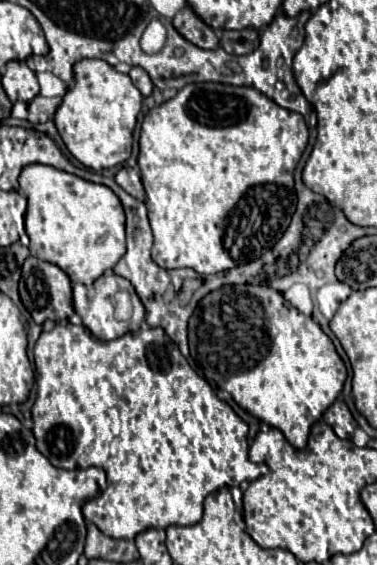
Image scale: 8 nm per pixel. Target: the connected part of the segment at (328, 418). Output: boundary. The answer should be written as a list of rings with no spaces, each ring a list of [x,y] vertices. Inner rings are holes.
[[[335,400],[333,406],[323,414],[323,420],[335,430],[335,434],[339,438],[351,438],[357,428],[357,422],[353,420],[353,416],[343,400]]]

